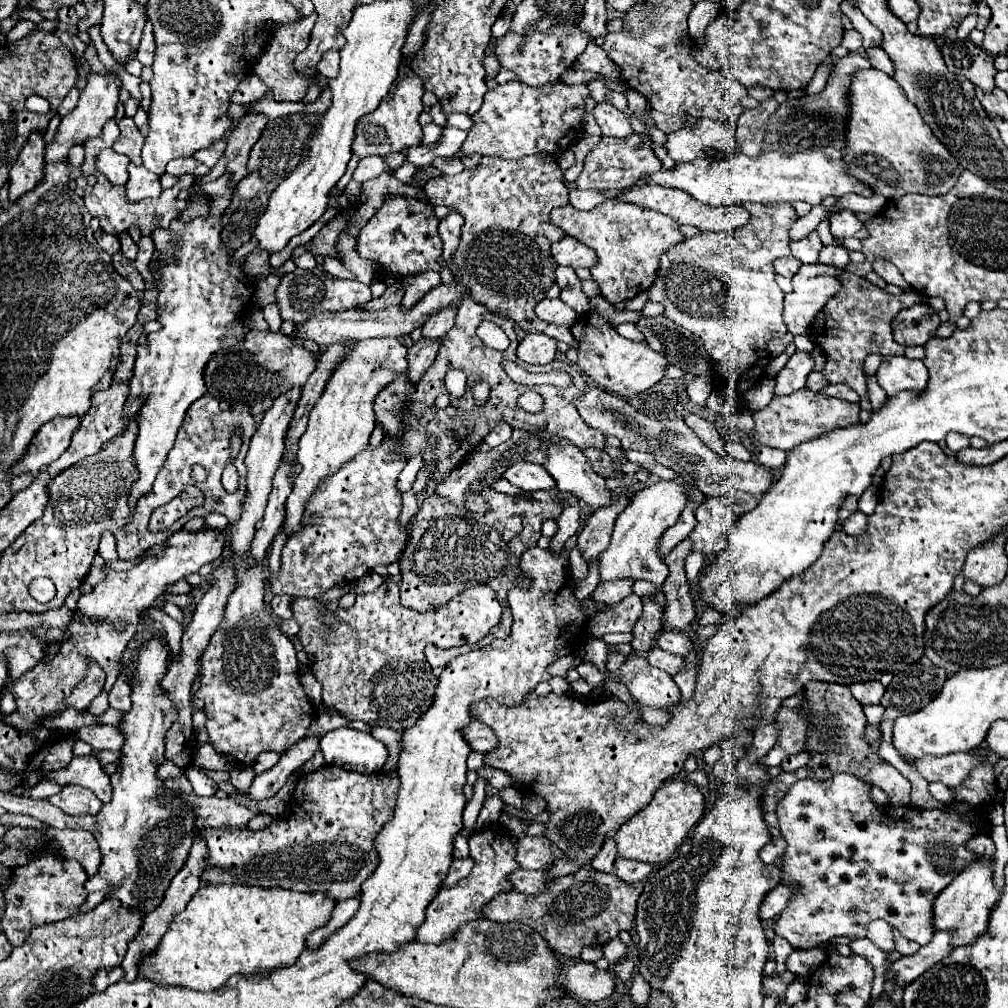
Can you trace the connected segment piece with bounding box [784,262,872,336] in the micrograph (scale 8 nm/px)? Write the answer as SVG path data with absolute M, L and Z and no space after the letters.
M862 262L862 264L848 264L846 268L834 268L834 266L826 266L826 264L804 264L798 274L792 278L794 290L790 294L786 294L784 298L784 324L788 328L790 334L810 334L810 324L814 320L814 316L826 306L826 302L838 294L840 290L840 276L844 272L856 274L856 276L866 276L868 272L872 272L872 264L870 262Z

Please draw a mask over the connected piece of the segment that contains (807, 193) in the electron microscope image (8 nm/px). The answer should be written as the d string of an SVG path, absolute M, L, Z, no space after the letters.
M848 54L838 60L834 66L832 74L828 76L826 88L820 94L808 94L802 98L788 98L780 108L772 114L768 128L766 128L766 138L764 138L764 148L758 158L748 158L742 152L736 152L724 160L716 162L688 162L688 164L676 164L674 170L660 170L654 176L642 180L640 184L652 182L668 188L680 188L700 200L702 204L708 206L730 206L730 204L742 204L746 200L752 202L808 202L812 206L822 204L826 198L842 198L844 194L858 194L858 196L874 196L872 188L856 180L854 176L848 174L848 162L844 160L844 142L846 142L846 120L848 120L848 90L850 90L850 76L854 72L860 72L864 68L870 68L868 58L860 54Z

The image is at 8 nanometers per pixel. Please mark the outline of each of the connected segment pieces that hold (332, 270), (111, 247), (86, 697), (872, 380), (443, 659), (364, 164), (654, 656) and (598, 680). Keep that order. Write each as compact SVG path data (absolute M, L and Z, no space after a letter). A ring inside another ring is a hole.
M326 257L323 261L324 269L333 276L341 279L354 280L354 274L350 270L347 270L339 260Z
M96 232L96 242L100 248L104 248L108 254L116 254L120 250L120 242L118 236L106 234L106 232Z
M90 662L84 680L78 682L70 692L70 696L66 698L66 706L74 708L76 712L86 712L90 702L102 692L102 686L104 686L104 670L98 664Z
M866 376L866 382L868 382L868 396L870 396L870 402L872 402L872 408L880 410L882 402L886 400L886 392L882 392L882 388L878 386L876 376Z
M434 644L426 646L426 658L432 668L444 668L446 664L450 664L452 658L456 658L460 654L465 654L465 645L451 649L442 649Z
M368 156L368 158L362 158L362 160L358 162L358 168L354 170L352 180L364 182L364 180L376 178L378 174L382 174L382 172L386 172L386 170L388 170L388 168L386 168L384 158L380 158L380 156Z
M652 646L648 652L646 652L646 658L652 666L668 672L668 674L678 674L682 668L684 668L684 658L682 656L676 656L676 654L670 654L670 652L664 652L660 650L658 646Z
M582 662L582 664L578 664L576 670L578 670L578 674L580 674L586 682L590 682L592 686L600 686L600 684L602 684L602 674L596 670L594 664Z

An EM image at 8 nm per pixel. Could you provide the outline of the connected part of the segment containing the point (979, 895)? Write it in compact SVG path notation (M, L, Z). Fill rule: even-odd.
M978 858L972 862L962 874L958 874L946 890L942 890L932 906L932 924L934 930L952 930L956 938L952 938L954 948L972 944L982 932L986 932L986 924L990 920L990 908L994 908L994 900L998 900L998 890L992 882L992 858Z

